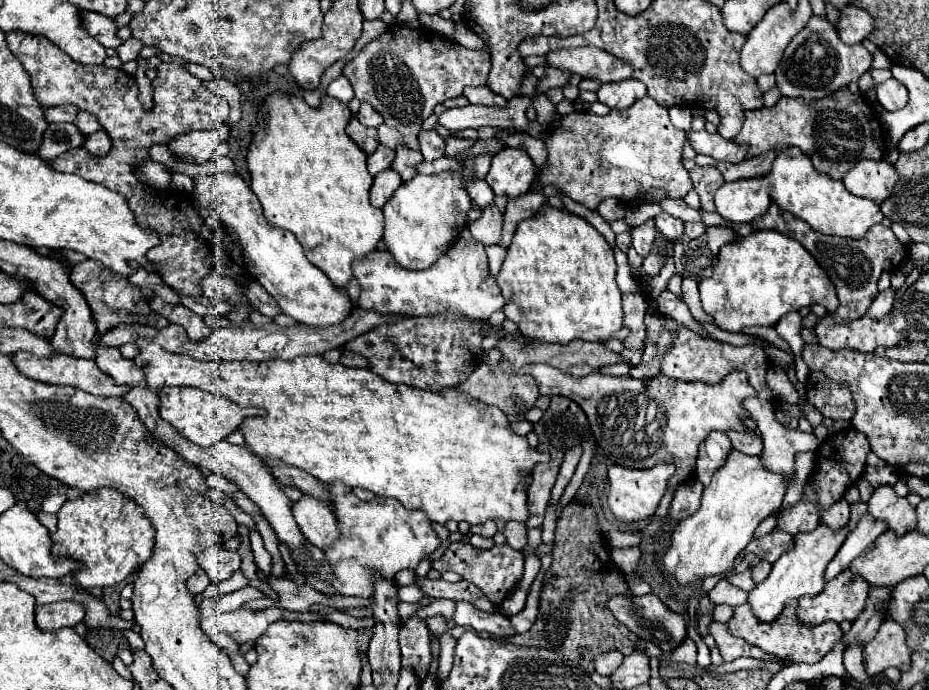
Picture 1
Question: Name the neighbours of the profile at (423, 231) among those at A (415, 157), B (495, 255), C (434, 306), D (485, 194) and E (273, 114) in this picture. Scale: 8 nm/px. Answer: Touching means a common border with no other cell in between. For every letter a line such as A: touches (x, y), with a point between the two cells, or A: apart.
A: touches (411, 178)
B: apart
C: touches (423, 268)
D: touches (466, 191)
E: touches (383, 222)

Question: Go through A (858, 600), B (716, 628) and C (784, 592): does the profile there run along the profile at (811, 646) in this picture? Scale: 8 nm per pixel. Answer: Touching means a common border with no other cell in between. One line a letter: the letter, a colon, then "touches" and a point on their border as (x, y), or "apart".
A: touches (809, 624)
B: touches (749, 642)
C: touches (771, 620)

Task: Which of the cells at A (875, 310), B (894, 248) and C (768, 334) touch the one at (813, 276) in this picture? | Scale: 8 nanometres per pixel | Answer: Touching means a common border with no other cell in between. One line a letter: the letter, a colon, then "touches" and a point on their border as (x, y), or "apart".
A: apart
B: touches (811, 255)
C: touches (757, 326)

